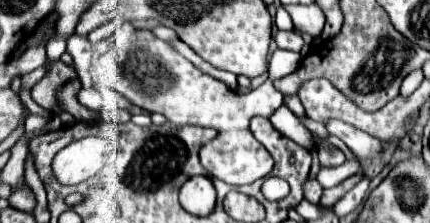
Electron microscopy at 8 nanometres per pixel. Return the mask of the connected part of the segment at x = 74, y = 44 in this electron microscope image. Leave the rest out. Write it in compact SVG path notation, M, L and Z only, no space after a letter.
M73 33L67 39L67 53L73 57L73 67L81 79L83 87L91 87L89 65L91 65L91 57L93 57L93 45L89 43L89 39Z

